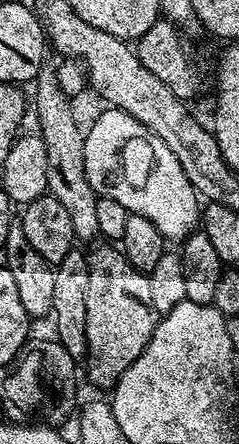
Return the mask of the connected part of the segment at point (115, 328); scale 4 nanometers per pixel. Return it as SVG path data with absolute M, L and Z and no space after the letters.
M100 244L96 251L88 254L88 271L90 272L90 289L86 292L86 340L88 341L88 378L96 386L111 388L142 356L146 344L150 344L152 333L158 321L156 309L150 304L150 280L141 270L136 270L126 260L126 256L115 245Z

